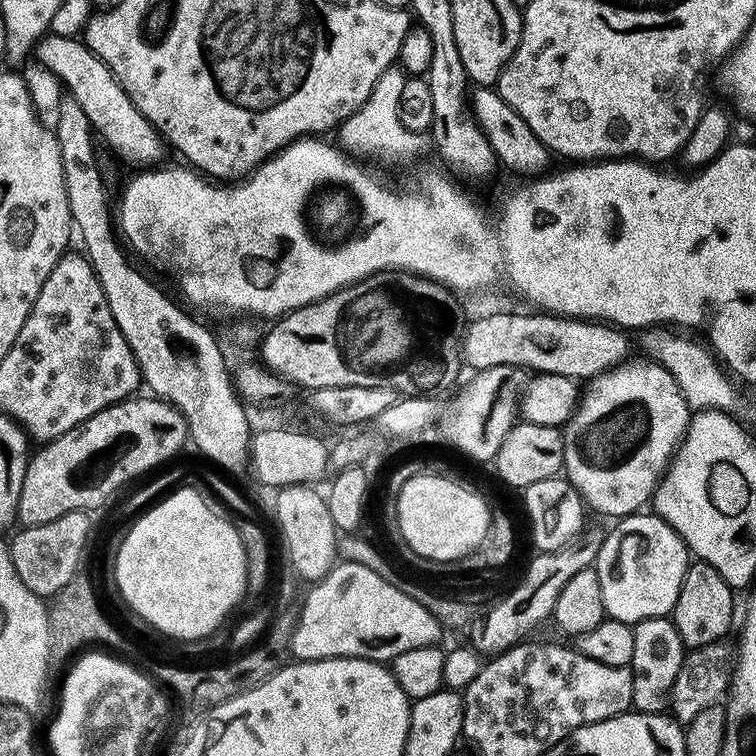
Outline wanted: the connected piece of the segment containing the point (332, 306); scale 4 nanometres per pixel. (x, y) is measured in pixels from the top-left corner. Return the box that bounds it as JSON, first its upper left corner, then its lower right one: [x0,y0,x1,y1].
[259,292,352,390]

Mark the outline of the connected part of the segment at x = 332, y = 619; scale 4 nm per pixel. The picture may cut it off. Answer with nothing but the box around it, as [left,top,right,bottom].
[290,562,441,662]

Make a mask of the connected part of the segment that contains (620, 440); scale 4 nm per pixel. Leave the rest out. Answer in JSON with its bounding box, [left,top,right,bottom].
[563,358,690,518]

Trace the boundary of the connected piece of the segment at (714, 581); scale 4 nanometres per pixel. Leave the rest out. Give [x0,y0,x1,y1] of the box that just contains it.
[670,560,734,649]

